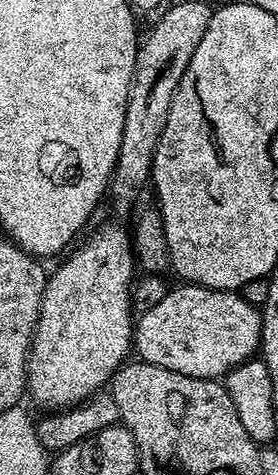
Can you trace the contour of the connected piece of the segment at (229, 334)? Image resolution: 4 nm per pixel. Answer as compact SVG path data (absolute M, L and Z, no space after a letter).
M192 285L174 286L159 301L159 305L146 307L135 323L135 355L140 362L159 365L187 377L220 380L231 369L254 358L261 346L261 311L252 307L236 291L216 291Z

